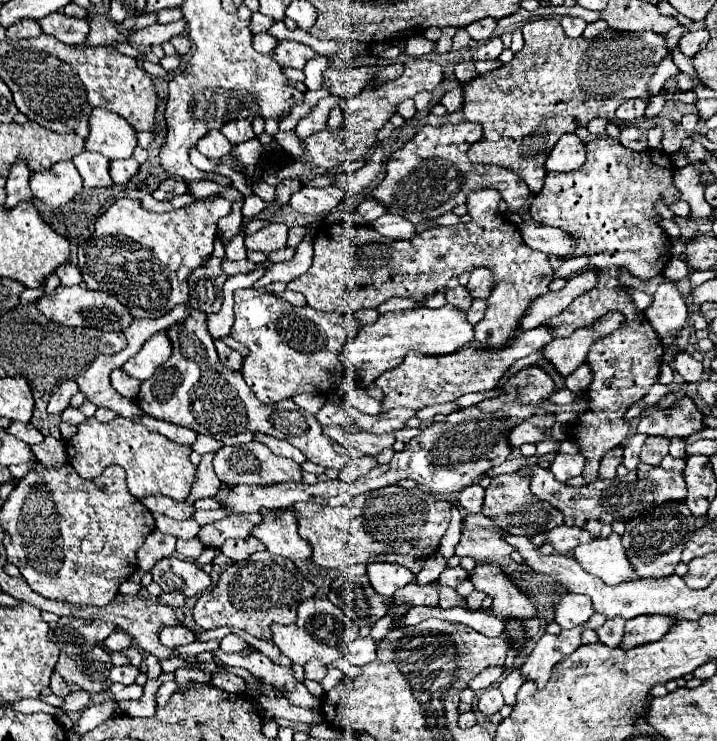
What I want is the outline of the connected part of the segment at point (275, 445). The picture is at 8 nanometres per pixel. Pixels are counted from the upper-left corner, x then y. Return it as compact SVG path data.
M256 434L256 440L260 440L262 444L266 444L276 456L290 458L290 460L294 460L294 462L298 462L298 464L306 462L304 454L300 454L300 450L294 448L292 444L288 444L288 442L280 442L280 440L276 440L276 438L268 438L266 434Z

